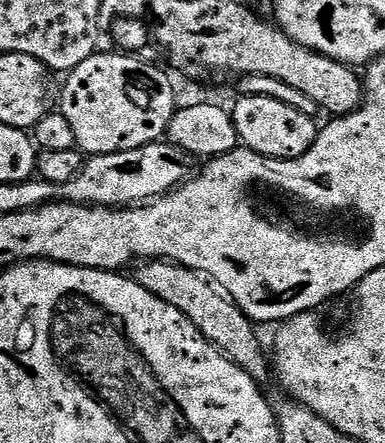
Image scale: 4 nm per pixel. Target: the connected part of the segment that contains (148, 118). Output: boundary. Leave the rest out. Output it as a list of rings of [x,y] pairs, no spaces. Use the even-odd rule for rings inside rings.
[[[94,54],[68,73],[65,89],[59,92],[59,111],[75,134],[77,148],[92,158],[134,152],[158,143],[179,108],[168,74],[153,64],[144,64],[136,55],[101,55]]]

